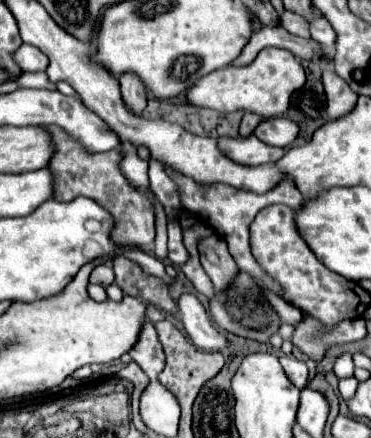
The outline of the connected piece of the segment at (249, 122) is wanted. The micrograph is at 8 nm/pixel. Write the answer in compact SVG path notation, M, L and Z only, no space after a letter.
M245 112L245 114L243 114L243 118L241 118L239 136L249 136L261 120L263 120L263 118L261 118L261 116L257 116L257 114L253 114L253 112Z

